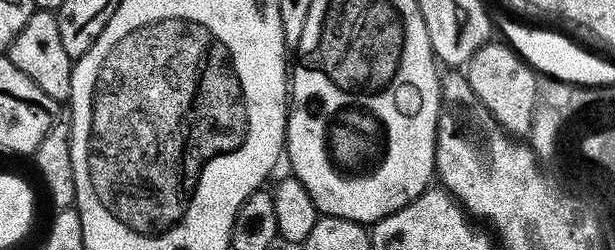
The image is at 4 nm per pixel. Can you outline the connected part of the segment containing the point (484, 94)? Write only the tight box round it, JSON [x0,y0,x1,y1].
[466,40,538,131]

